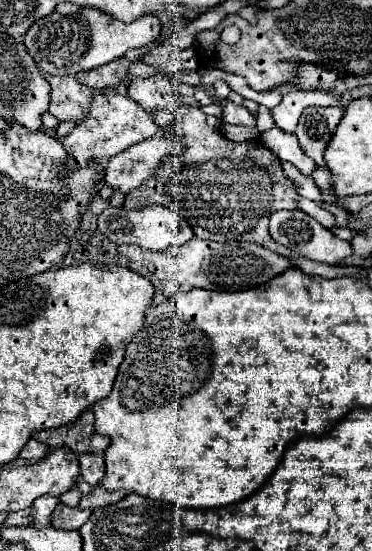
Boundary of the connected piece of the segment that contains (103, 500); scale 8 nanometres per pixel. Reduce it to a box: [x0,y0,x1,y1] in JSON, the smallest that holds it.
[80,484,128,510]

